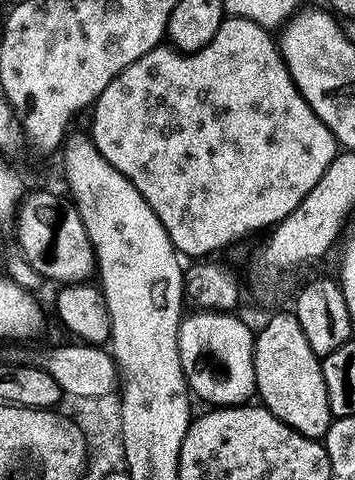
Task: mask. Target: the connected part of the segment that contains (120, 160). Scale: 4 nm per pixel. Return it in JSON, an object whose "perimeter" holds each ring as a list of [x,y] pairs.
{"perimeter":[[[236,16],[224,19],[213,42],[209,42],[209,46],[201,50],[179,52],[170,46],[160,46],[149,50],[149,54],[141,54],[137,62],[125,66],[125,70],[121,70],[121,74],[117,74],[117,78],[113,78],[109,86],[105,86],[105,90],[95,100],[91,114],[90,143],[104,156],[109,165],[120,171],[140,191],[142,198],[153,208],[153,213],[157,214],[157,218],[165,226],[173,246],[184,257],[210,257],[215,254],[211,252],[219,252],[222,248],[229,247],[234,240],[245,239],[250,232],[262,233],[281,223],[287,215],[296,210],[313,186],[317,185],[337,153],[335,135],[331,133],[329,126],[325,126],[325,122],[321,122],[321,118],[317,118],[317,114],[313,114],[309,102],[305,102],[305,98],[297,90],[279,52],[276,37],[257,22]]]}

